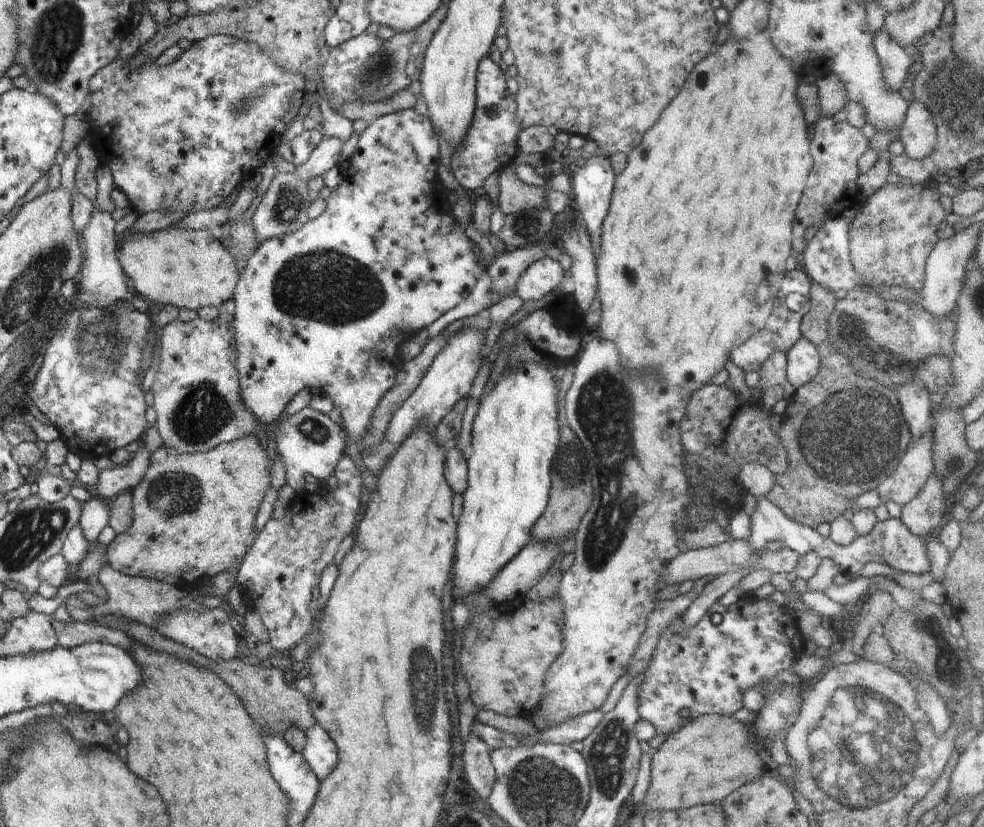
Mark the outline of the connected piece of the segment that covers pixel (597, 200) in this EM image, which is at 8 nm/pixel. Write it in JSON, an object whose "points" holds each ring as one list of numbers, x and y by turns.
{"points":[[595,154,586,157,586,164,572,176,571,196,576,200,576,208,580,211,583,227,588,230,592,248,598,250,602,242,602,222,608,216,615,185,615,174,607,156]]}

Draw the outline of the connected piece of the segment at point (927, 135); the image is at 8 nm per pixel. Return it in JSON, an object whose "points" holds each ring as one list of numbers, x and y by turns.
{"points":[[910,101,906,118,900,128,899,139,904,145,904,153,910,158,928,158,934,152,938,144,937,128,932,114,922,101]]}

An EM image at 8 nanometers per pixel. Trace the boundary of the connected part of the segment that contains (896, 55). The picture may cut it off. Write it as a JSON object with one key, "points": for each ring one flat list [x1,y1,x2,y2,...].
{"points":[[880,28,880,32,873,35,874,50,880,60,884,80,886,84,899,92,903,85,909,84,908,68,916,59,911,49,902,48,896,44,886,28]]}

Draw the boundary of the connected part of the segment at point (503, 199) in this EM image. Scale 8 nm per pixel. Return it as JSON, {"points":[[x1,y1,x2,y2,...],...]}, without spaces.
{"points":[[510,165,498,178,499,196,496,208,500,208,505,215,522,209,549,208,546,195,550,188,524,184,514,170,516,166]]}

